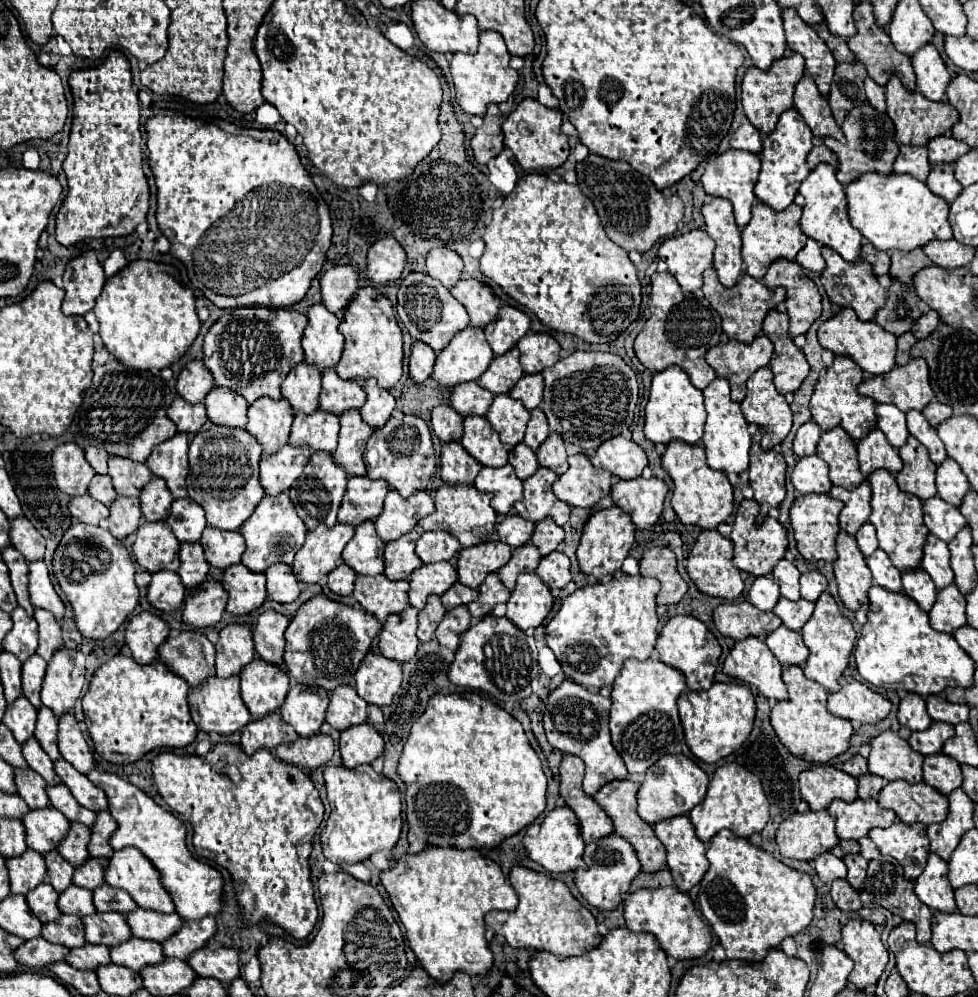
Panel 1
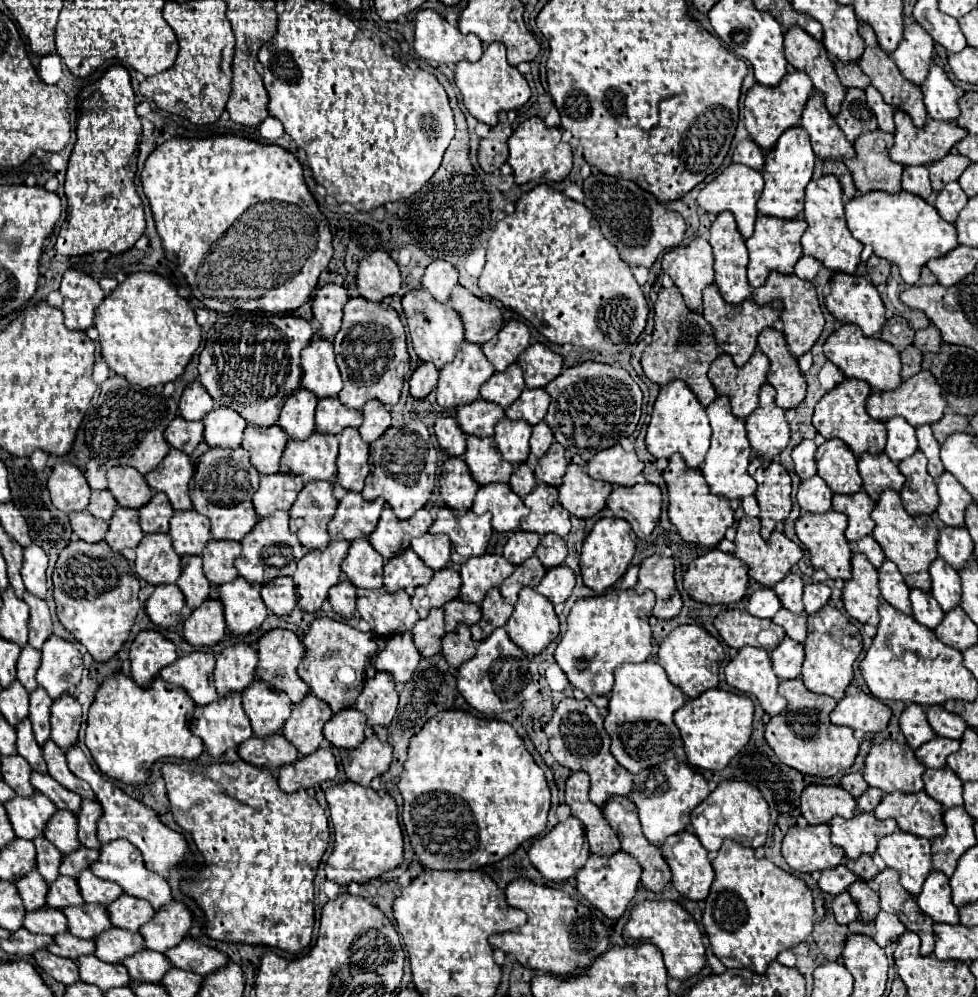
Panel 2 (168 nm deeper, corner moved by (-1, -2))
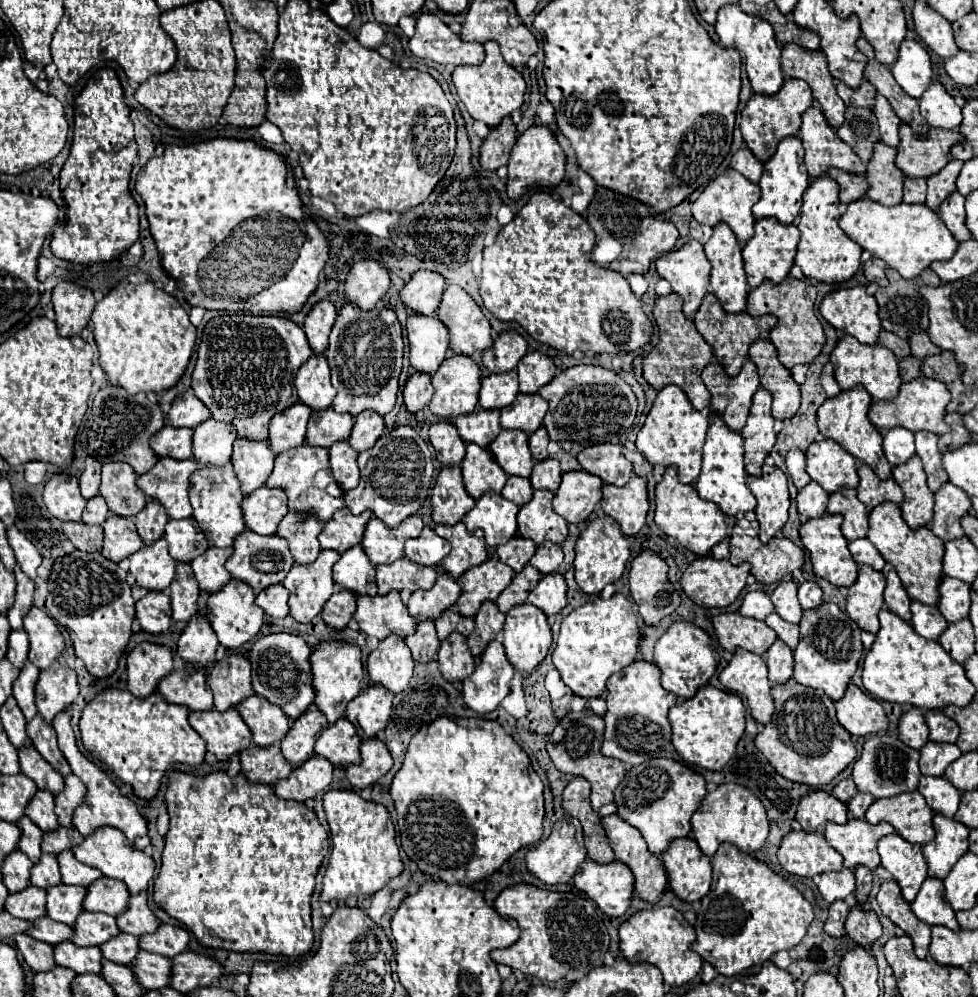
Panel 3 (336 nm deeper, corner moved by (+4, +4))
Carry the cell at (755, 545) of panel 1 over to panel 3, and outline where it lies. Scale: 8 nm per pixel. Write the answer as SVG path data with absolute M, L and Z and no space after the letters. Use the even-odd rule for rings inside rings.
M741 518L737 522L737 526L733 528L733 534L731 534L731 540L729 540L729 546L731 546L729 562L735 564L735 566L743 564L743 562L749 562L751 564L751 574L757 578L757 582L777 584L777 582L785 580L787 576L791 576L793 570L803 566L805 552L803 552L803 548L793 544L789 538L773 538L773 542L763 544L757 536L747 536L747 528L749 528L749 522L745 518Z

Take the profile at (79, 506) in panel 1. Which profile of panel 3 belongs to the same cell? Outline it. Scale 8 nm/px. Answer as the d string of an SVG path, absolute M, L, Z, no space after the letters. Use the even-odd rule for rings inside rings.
M63 522L63 534L81 552L97 552L103 546L103 528L83 522Z

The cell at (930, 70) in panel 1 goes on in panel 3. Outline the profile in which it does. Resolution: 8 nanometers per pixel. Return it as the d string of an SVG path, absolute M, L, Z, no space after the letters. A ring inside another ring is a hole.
M933 82L925 90L919 104L921 104L921 114L933 128L955 130L961 124L961 108L955 104L955 100L947 94L947 90L939 82Z

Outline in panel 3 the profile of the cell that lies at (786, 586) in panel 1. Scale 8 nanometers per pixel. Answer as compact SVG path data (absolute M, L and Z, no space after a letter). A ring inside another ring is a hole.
M783 580L777 584L775 592L771 594L771 602L775 606L775 612L791 624L799 624L801 620L801 606L797 600L797 584L793 580Z

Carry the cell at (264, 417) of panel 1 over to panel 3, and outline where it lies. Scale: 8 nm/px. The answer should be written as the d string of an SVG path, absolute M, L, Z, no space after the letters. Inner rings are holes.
M239 438L233 444L233 468L241 482L243 496L249 496L253 490L261 488L269 474L273 472L275 454L271 454L269 442L253 442Z

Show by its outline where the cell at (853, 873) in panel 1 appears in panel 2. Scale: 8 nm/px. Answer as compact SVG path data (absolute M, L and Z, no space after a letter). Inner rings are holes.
M858 878L852 886L850 886L850 896L852 900L856 902L858 910L860 910L860 918L864 922L870 922L876 918L878 910L880 910L880 904L878 904L878 894L870 888L870 884L862 878Z

